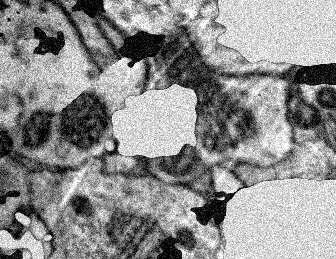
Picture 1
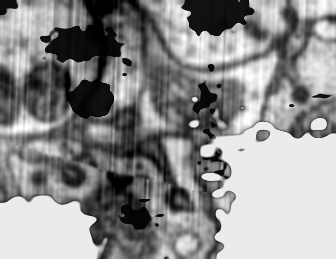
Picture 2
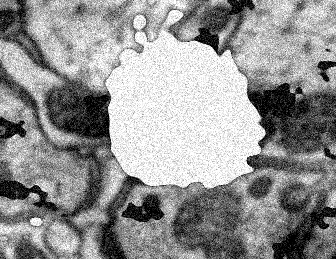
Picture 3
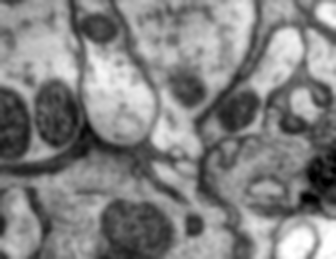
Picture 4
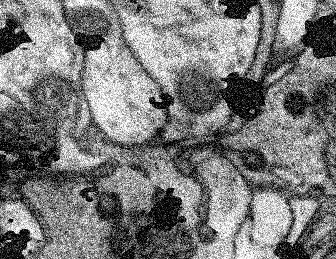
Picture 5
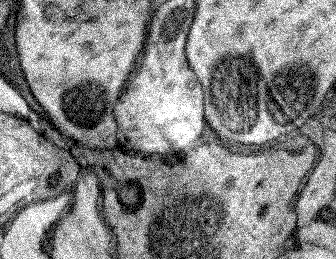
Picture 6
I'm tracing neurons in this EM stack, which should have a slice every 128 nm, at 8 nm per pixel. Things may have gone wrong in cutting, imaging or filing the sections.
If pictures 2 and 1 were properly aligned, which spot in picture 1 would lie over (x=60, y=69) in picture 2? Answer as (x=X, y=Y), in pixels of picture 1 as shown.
(x=99, y=96)

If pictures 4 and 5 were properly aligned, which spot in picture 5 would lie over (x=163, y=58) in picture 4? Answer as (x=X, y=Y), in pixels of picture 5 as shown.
(x=176, y=57)

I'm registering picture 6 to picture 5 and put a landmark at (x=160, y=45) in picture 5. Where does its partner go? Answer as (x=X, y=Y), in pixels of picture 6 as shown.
(x=117, y=57)

